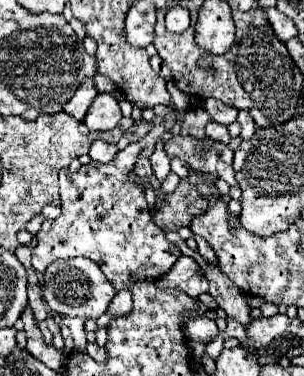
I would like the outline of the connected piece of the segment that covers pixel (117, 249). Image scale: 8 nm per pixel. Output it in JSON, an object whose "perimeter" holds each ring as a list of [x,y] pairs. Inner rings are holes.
{"perimeter":[[[169,106],[169,110],[171,112],[163,116],[163,124],[155,124],[141,140],[117,152],[115,160],[107,164],[91,162],[81,166],[77,172],[69,172],[67,168],[59,172],[61,216],[55,220],[45,220],[37,232],[37,246],[33,248],[33,268],[37,272],[45,272],[55,260],[85,256],[101,266],[107,280],[119,292],[129,290],[145,276],[159,278],[171,270],[181,252],[151,220],[145,190],[127,178],[135,160],[139,156],[151,156],[155,144],[161,142],[163,134],[175,124],[173,118],[177,110],[175,106]]]}

